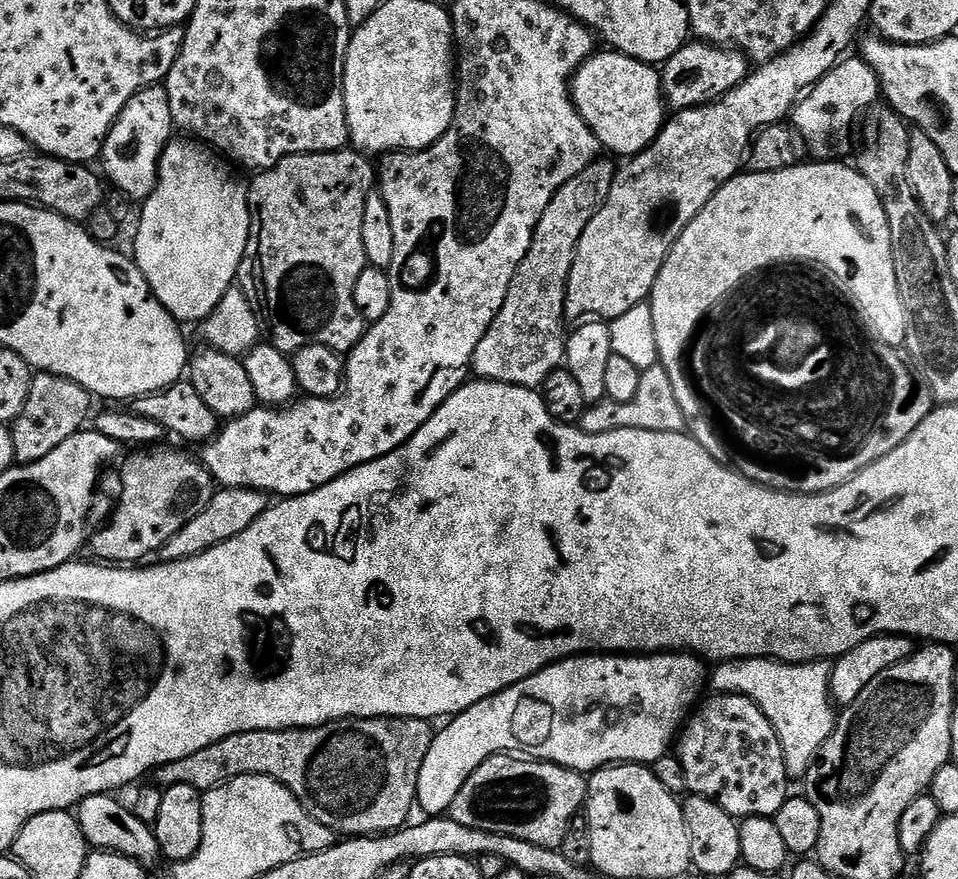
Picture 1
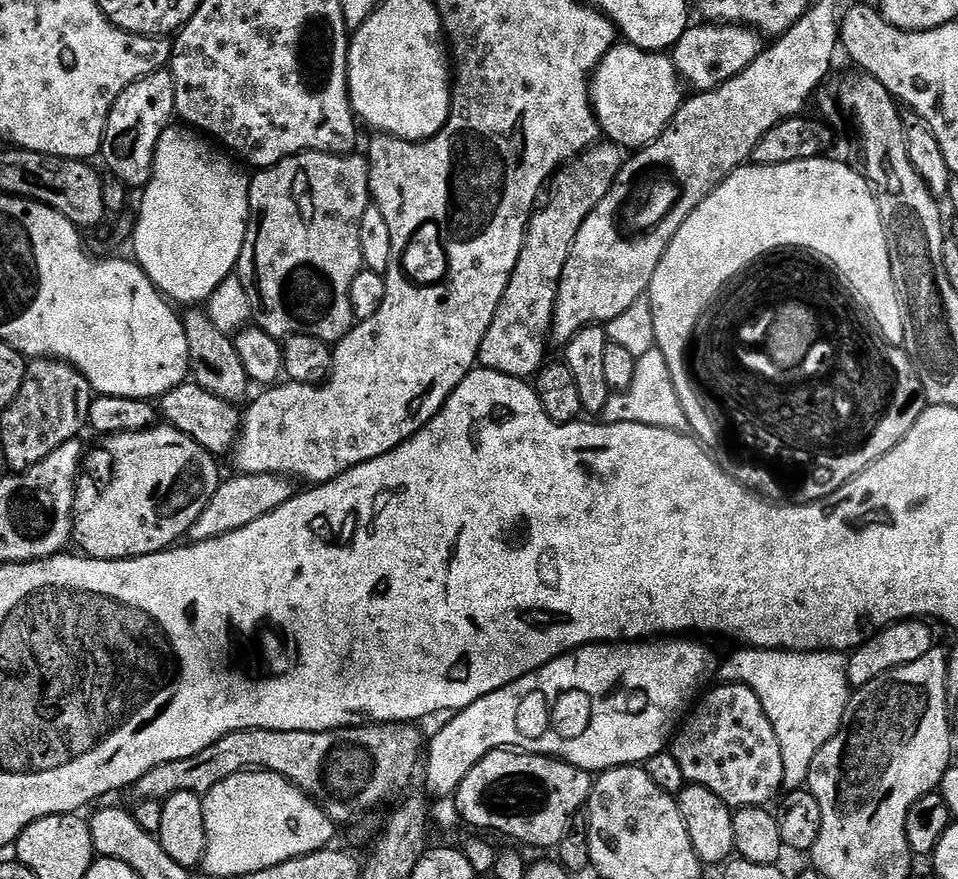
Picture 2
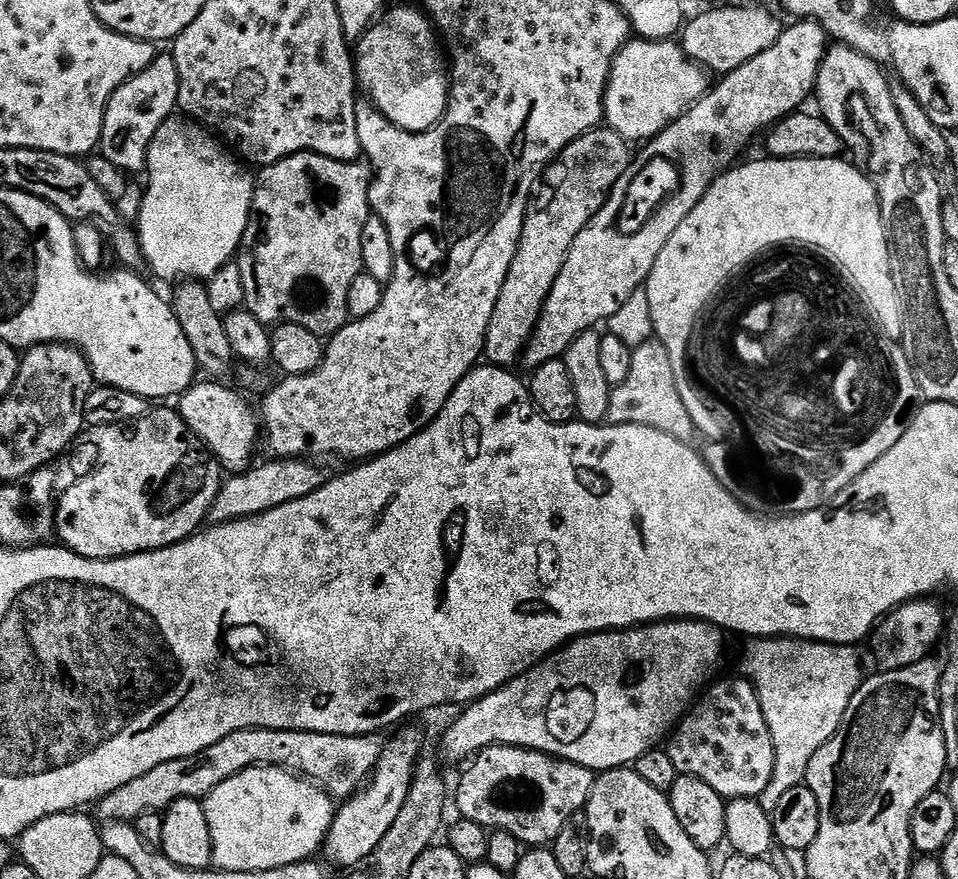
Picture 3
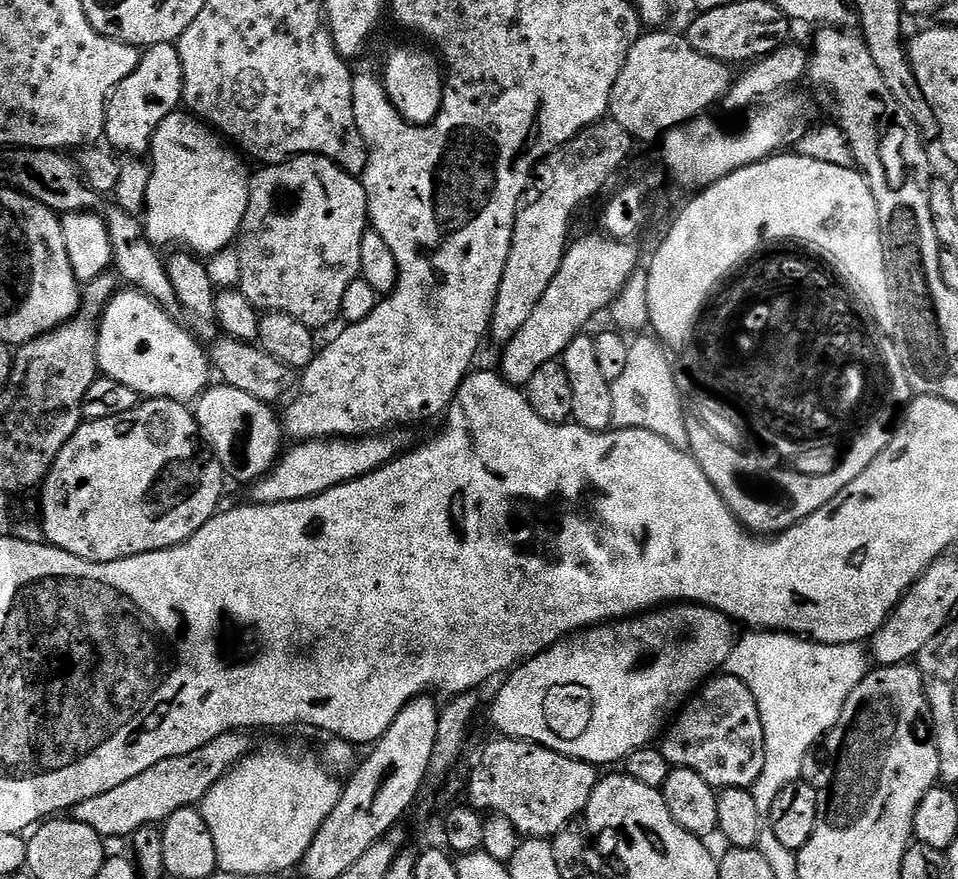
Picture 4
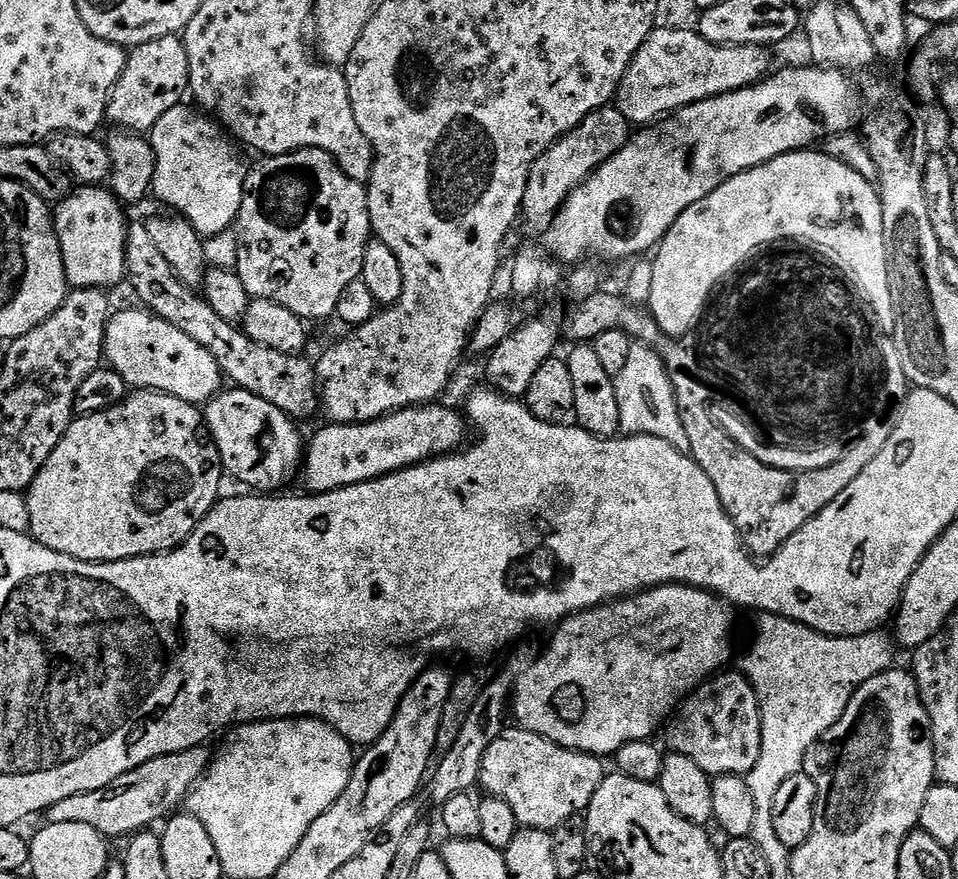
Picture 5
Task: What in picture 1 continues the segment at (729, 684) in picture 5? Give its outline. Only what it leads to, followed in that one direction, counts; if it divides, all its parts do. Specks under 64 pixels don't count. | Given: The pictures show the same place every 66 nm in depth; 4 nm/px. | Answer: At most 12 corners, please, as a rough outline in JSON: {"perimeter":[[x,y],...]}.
{"perimeter":[[709,695],[674,752],[688,792],[774,818],[778,734],[745,696]]}

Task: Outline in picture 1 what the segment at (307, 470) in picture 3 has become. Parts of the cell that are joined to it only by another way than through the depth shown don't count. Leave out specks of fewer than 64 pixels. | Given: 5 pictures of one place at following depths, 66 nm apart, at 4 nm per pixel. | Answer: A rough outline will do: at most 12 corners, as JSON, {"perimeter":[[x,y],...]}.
{"perimeter":[[213,491],[159,559],[194,558],[242,534],[269,507],[267,492]]}

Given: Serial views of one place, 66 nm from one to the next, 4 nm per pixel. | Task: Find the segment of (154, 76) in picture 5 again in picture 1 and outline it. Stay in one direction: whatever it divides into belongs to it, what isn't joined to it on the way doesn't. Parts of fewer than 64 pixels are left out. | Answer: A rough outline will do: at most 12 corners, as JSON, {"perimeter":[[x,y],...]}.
{"perimeter":[[167,87],[126,102],[104,143],[107,183],[147,200],[173,136]]}

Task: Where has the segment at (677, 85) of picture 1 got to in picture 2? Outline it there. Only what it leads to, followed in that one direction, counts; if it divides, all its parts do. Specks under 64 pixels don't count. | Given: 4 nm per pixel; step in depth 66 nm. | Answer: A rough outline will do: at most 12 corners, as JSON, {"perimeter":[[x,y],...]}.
{"perimeter":[[739,24],[688,27],[670,50],[693,93],[742,74],[766,47]]}

